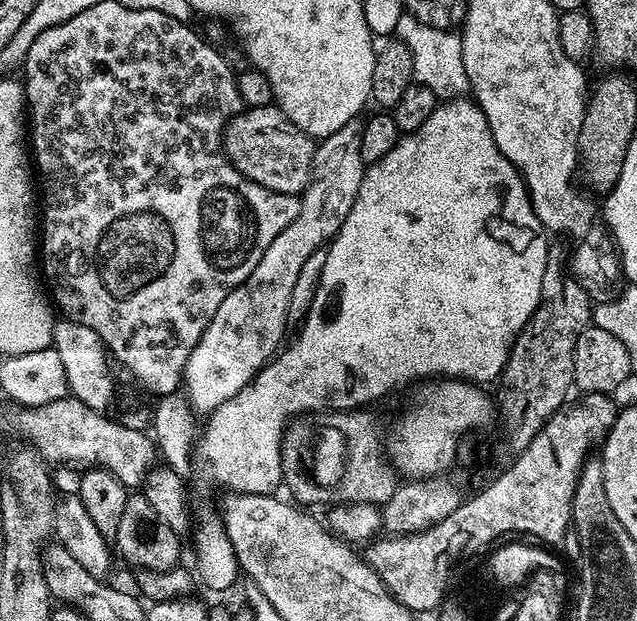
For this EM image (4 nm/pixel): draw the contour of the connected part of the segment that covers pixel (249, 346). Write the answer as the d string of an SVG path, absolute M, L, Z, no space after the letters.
M356 120L337 128L316 145L311 165L311 183L305 187L299 198L297 217L291 221L289 228L285 228L285 232L280 232L274 238L269 248L265 248L265 256L257 260L257 268L249 272L247 279L237 288L233 288L229 296L225 296L225 300L221 300L221 308L217 308L209 328L205 328L201 340L193 348L183 373L183 392L196 415L209 416L217 407L225 404L225 400L237 396L237 392L241 392L245 384L253 381L259 369L267 365L280 349L284 341L283 333L289 329L289 296L293 296L293 284L297 284L301 267L305 260L309 260L309 256L313 256L313 252L324 249L330 243L341 224L345 224L345 216L349 216L353 200L357 200L357 188L361 188L365 169L365 163L361 160L362 131L363 122Z

